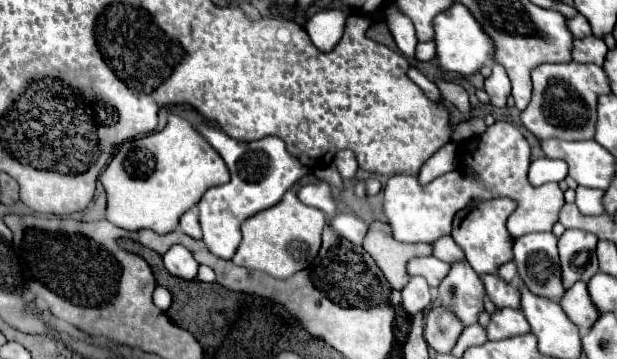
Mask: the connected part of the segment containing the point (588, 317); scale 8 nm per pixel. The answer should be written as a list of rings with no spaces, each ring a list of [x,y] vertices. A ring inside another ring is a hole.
[[[586,281],[574,283],[562,297],[560,305],[562,305],[564,313],[570,317],[570,321],[584,329],[590,329],[594,325],[594,321],[600,317],[598,309],[594,309],[594,303],[590,301]]]

